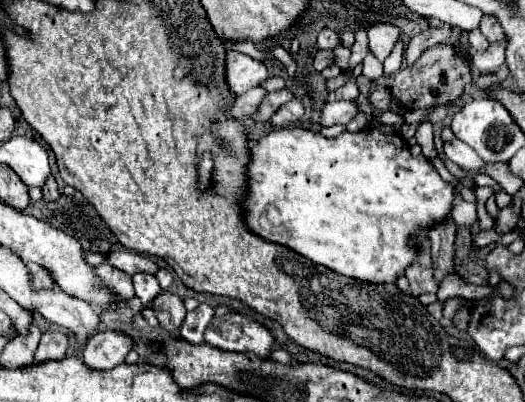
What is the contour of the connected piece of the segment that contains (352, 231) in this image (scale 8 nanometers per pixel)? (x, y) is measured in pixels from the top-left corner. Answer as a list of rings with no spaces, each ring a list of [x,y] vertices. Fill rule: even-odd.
[[[296,126],[270,130],[262,138],[258,138],[254,146],[250,146],[250,162],[246,166],[246,172],[248,172],[246,196],[240,200],[240,206],[242,206],[244,226],[252,234],[258,234],[258,238],[264,238],[266,242],[288,246],[290,250],[302,254],[304,258],[308,258],[316,264],[322,264],[322,266],[326,266],[338,274],[358,278],[358,280],[366,280],[366,282],[396,282],[396,278],[400,274],[404,274],[404,270],[416,258],[416,248],[412,244],[410,234],[414,234],[414,230],[418,230],[418,228],[428,230],[432,224],[448,218],[452,212],[452,184],[444,182],[438,176],[438,172],[434,170],[434,166],[430,164],[430,160],[426,160],[422,154],[412,156],[408,150],[408,144],[402,140],[400,134],[384,134],[376,128],[366,128],[366,130],[356,132],[356,134],[342,132],[340,136],[334,136],[334,138],[324,138],[320,132],[312,132],[312,130],[296,128]]]

